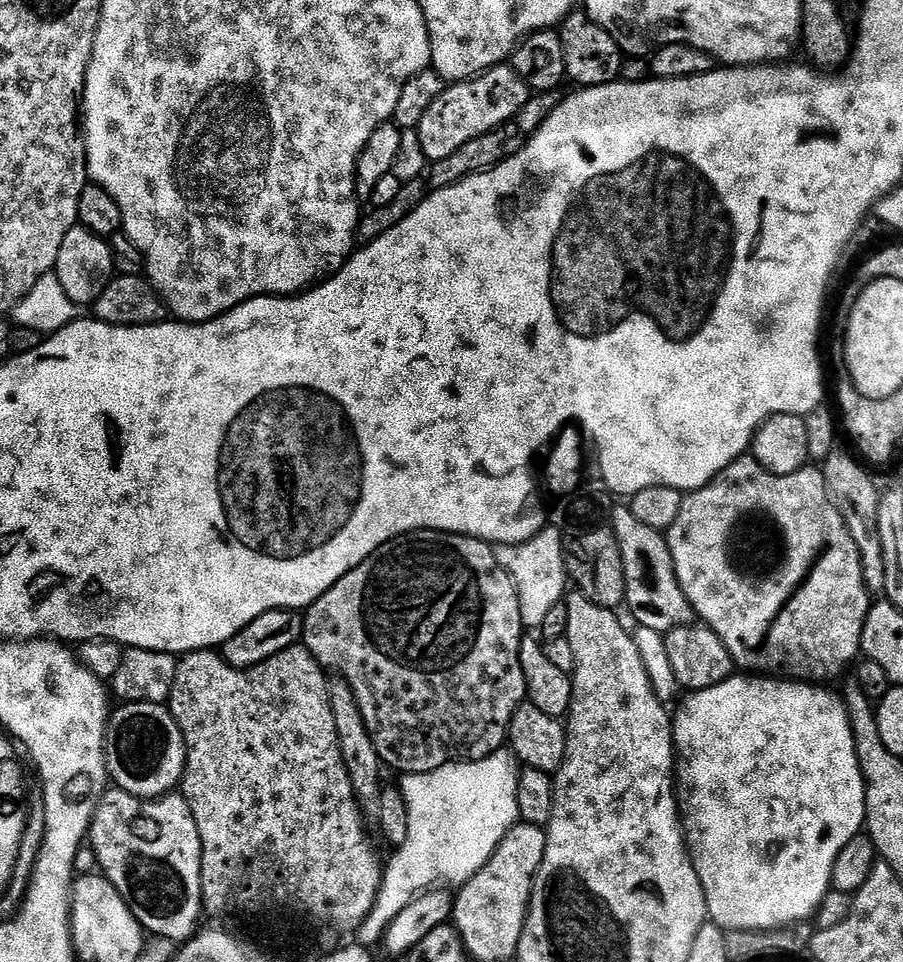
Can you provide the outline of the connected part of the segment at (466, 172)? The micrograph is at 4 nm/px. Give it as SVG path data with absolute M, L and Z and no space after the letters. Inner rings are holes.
M555 91L533 95L524 101L524 107L512 120L507 120L490 134L482 134L482 138L470 138L470 142L466 142L466 146L462 146L458 150L454 150L454 154L450 154L450 158L435 161L431 165L431 187L433 189L449 188L450 185L457 184L459 180L465 180L473 172L486 172L489 168L496 168L503 160L508 160L514 153L519 152L528 143L528 138L540 129L541 122L555 110L558 103L556 95Z

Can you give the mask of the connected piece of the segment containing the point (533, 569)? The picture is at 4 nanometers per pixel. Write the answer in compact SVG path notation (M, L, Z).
M545 526L538 535L524 544L505 547L499 553L501 568L507 572L516 587L525 629L539 629L546 622L546 614L550 614L550 610L554 610L554 606L565 599L564 587L569 587L570 577L564 563L564 542L565 537L560 536L558 529Z

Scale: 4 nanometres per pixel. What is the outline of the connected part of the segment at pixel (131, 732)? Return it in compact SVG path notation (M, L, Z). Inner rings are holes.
M125 704L108 718L106 759L111 783L131 796L150 801L167 796L184 779L184 736L164 704Z

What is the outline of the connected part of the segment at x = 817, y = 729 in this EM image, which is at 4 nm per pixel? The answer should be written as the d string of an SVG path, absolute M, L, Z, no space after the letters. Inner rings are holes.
M739 674L731 675L727 680L721 682L720 685L710 686L709 689L698 689L689 691L686 698L680 704L680 709L674 712L672 722L672 738L674 741L675 751L678 753L678 784L684 792L682 796L682 827L686 833L686 844L690 849L692 863L696 865L696 873L702 882L702 890L706 894L706 902L708 903L708 915L711 923L719 924L725 930L735 930L737 932L763 932L765 930L784 930L787 924L796 924L799 920L810 921L817 915L823 898L832 888L832 871L834 870L834 858L838 858L838 854L842 850L842 846L846 846L846 842L850 842L850 838L861 835L862 829L865 827L864 815L866 814L866 798L864 797L864 775L860 769L858 762L858 754L856 753L856 743L854 742L854 734L852 733L852 724L848 720L848 709L845 701L840 700L832 692L827 692L827 687L817 686L812 682L797 682L791 678L765 678L760 674Z

